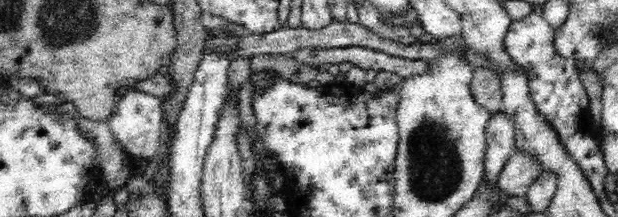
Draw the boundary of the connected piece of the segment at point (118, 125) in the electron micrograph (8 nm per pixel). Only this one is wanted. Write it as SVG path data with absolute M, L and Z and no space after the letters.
M128 89L123 97L115 101L114 110L109 116L109 126L112 134L121 141L121 145L125 147L127 153L145 158L149 162L157 153L162 113L163 107L160 98L143 91L137 91L137 89Z

